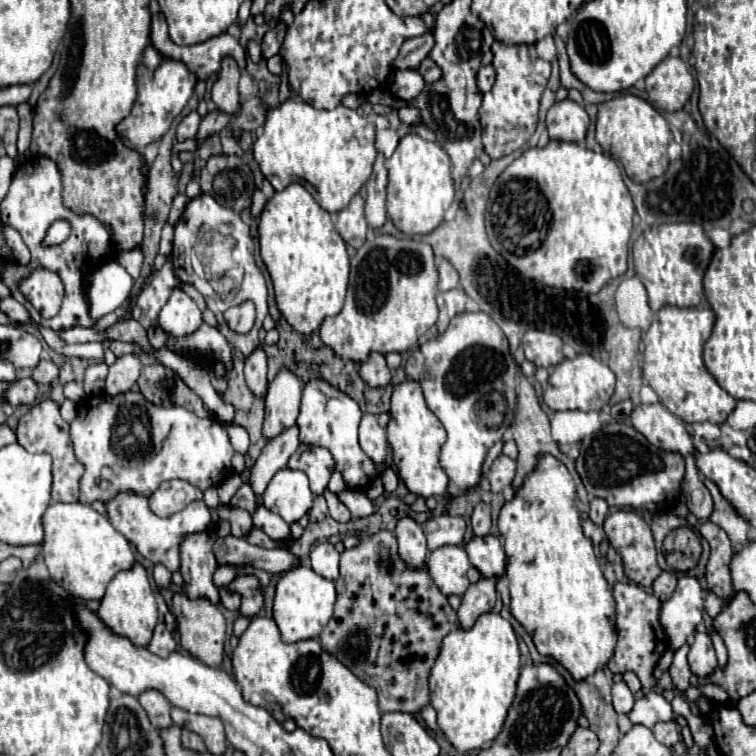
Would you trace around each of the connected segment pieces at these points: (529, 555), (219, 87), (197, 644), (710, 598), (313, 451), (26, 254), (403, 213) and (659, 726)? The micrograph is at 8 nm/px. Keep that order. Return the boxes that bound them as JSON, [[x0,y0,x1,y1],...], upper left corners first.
[[498,455,616,681],[212,57,240,113],[174,595,226,667],[704,589,722,617],[288,443,334,495],[4,227,30,265],[386,131,454,235],[652,721,680,747]]

